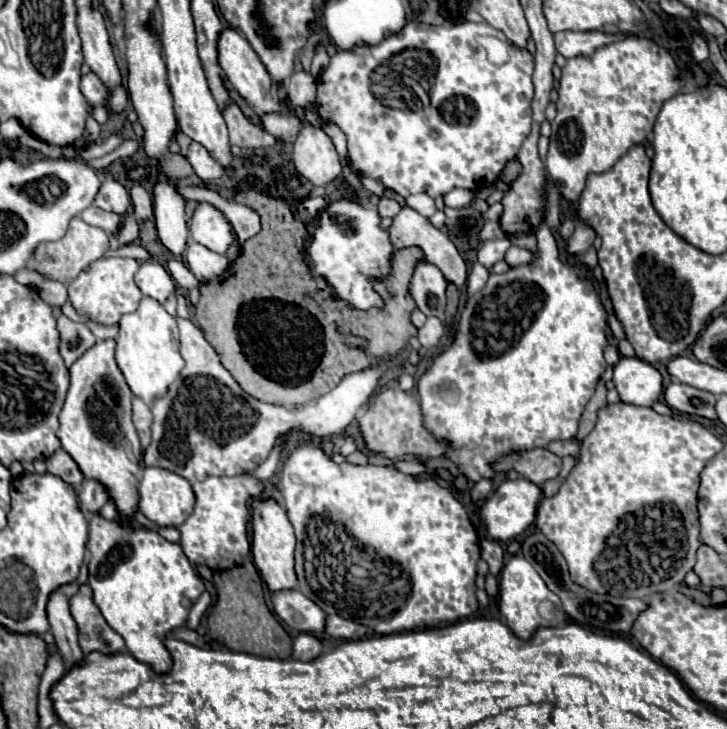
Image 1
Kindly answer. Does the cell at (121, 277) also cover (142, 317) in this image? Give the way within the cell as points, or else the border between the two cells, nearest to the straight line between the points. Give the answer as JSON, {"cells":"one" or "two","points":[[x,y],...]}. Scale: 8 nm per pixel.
{"cells":"two","points":[[119,324],[120,319],[123,316],[125,316],[125,314],[127,314],[128,311],[133,311],[138,308],[140,301],[143,299],[143,296]]}

